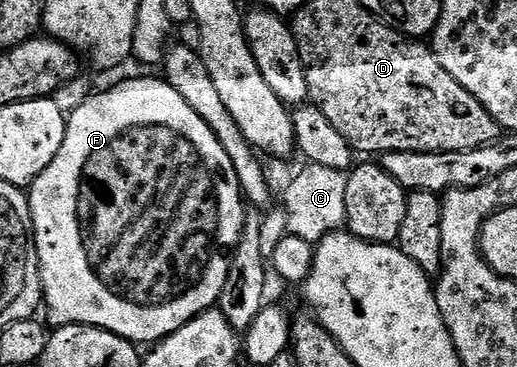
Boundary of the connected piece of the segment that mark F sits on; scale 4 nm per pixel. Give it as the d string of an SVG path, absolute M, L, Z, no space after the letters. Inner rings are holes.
M161 77L130 78L127 82L116 83L111 90L91 93L86 102L68 116L64 144L60 144L56 160L52 160L52 164L48 164L48 168L44 168L41 176L29 187L28 197L30 215L34 221L34 243L38 249L38 269L42 271L44 306L45 309L50 309L53 325L98 326L101 330L118 334L135 344L157 344L179 330L184 325L184 320L180 318L182 302L204 298L204 294L194 294L194 290L222 290L204 282L202 276L212 274L200 268L210 268L212 242L228 244L228 226L220 226L220 218L224 218L226 224L226 212L247 212L248 209L238 183L236 168L232 168L232 160L228 160L228 152L224 152L212 128L208 128L208 124L204 124L204 120L196 116L196 112L192 112L192 108L184 101L184 96L180 96L180 92L176 92L176 88L169 86Z

